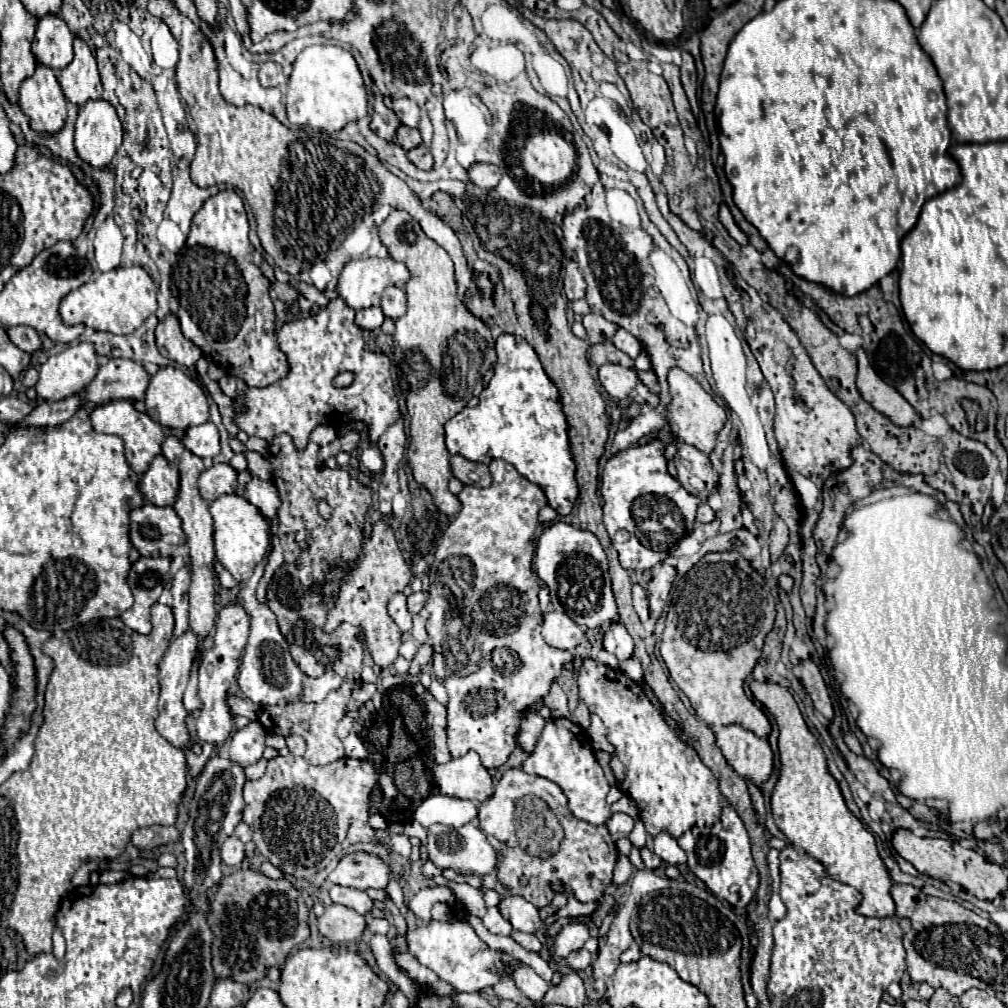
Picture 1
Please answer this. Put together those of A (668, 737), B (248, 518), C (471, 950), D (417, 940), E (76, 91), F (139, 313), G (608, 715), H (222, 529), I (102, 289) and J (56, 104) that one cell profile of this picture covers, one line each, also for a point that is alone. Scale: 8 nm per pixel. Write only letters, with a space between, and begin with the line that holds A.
A G
B H
C D
E
F I
J

